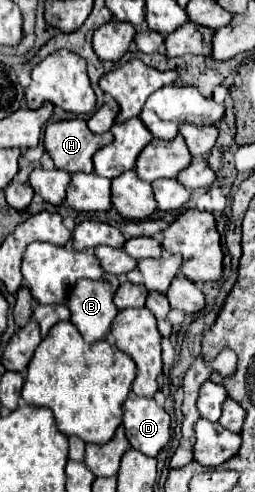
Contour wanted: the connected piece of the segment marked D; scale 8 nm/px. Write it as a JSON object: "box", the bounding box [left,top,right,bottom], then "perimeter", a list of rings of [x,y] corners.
{"box":[122,396,170,456],"perimeter":[[[128,396],[122,404],[122,424],[130,446],[146,456],[156,456],[170,440],[170,416],[154,398]]]}

